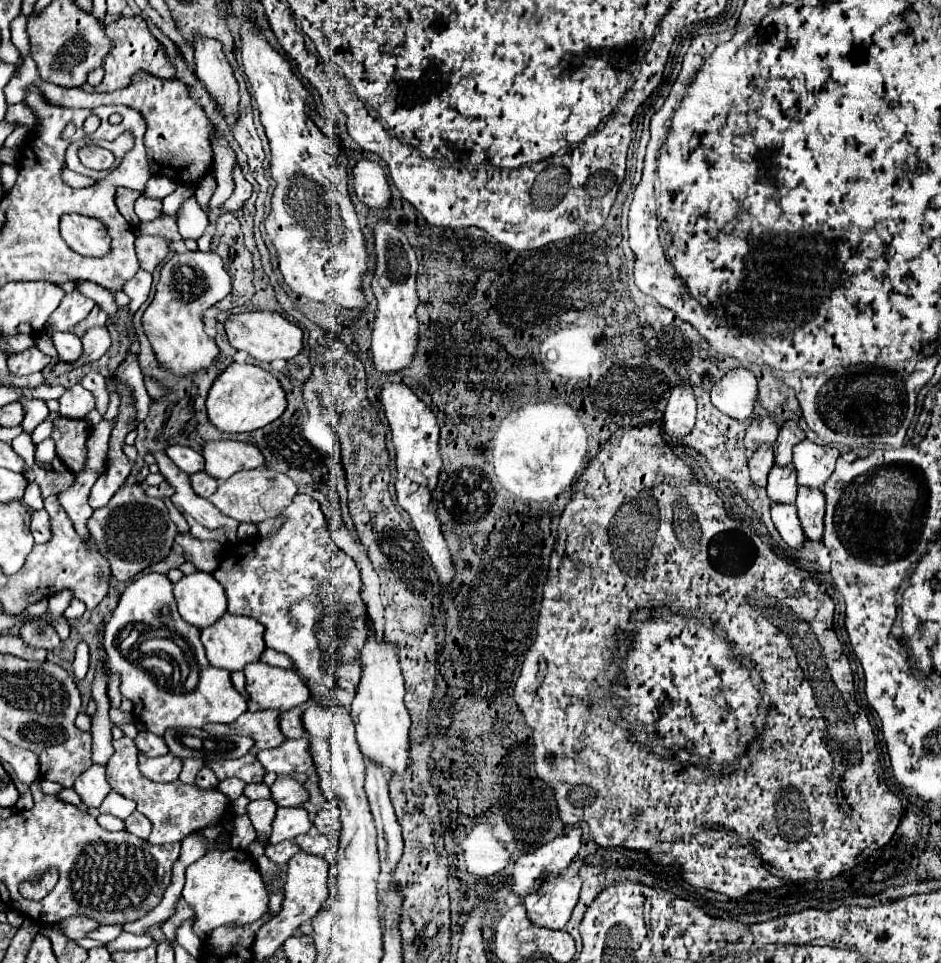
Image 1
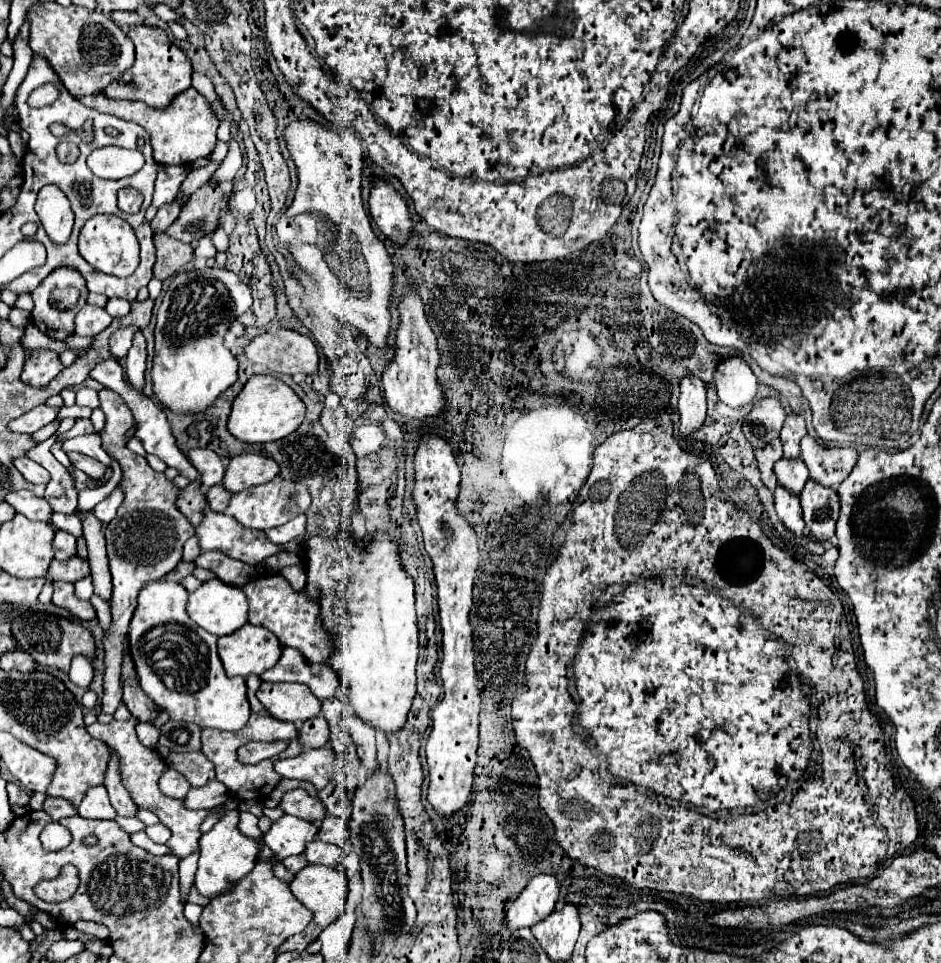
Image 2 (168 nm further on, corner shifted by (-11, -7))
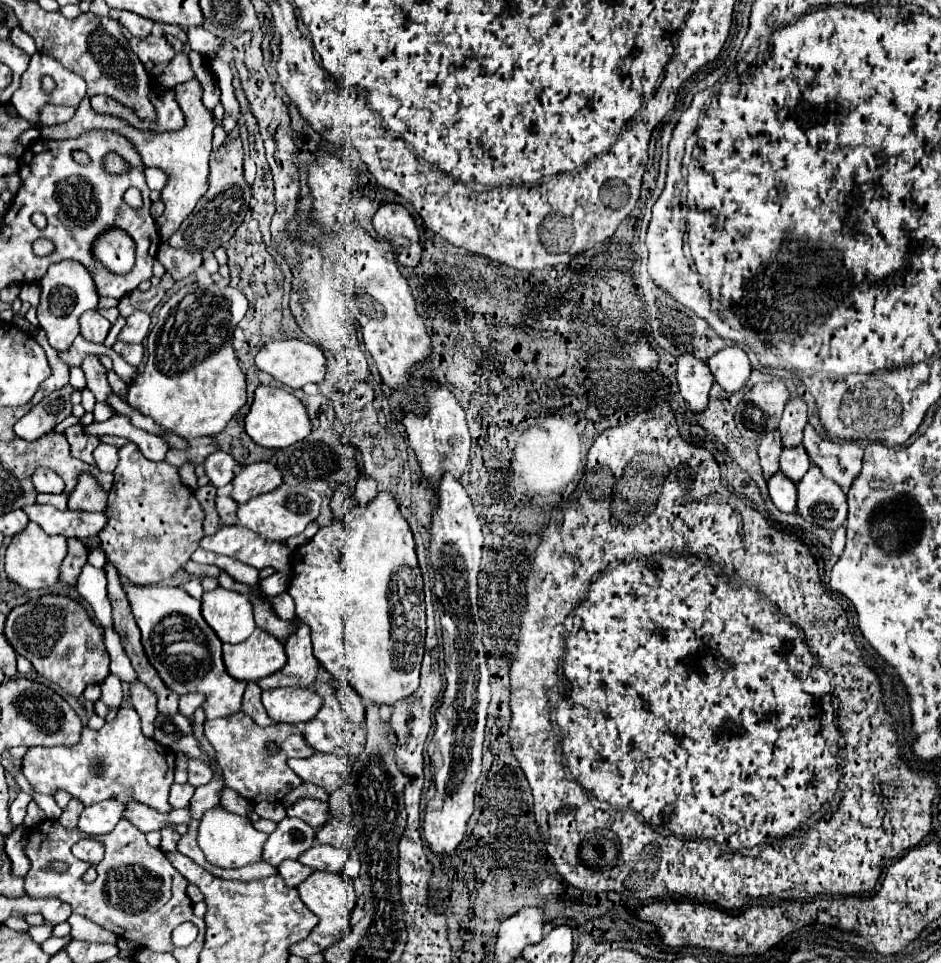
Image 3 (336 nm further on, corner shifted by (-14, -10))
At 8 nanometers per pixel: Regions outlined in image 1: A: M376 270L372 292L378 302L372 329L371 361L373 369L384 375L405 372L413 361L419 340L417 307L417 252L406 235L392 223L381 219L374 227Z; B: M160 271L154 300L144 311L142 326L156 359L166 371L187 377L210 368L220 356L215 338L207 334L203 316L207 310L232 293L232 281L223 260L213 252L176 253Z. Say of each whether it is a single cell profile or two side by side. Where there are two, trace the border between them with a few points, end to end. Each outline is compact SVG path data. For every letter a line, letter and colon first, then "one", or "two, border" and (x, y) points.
A: one
B: one

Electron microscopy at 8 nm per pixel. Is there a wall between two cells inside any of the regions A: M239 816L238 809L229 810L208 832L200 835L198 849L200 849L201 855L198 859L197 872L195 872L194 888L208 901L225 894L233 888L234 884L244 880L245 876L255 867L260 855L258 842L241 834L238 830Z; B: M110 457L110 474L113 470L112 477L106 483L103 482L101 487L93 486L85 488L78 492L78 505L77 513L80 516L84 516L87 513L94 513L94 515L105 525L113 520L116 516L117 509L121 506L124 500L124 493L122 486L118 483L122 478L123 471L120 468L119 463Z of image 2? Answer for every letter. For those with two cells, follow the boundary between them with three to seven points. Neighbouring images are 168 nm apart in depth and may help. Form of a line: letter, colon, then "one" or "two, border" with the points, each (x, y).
A: one
B: two, border (118, 485), (94, 507), (93, 511)

